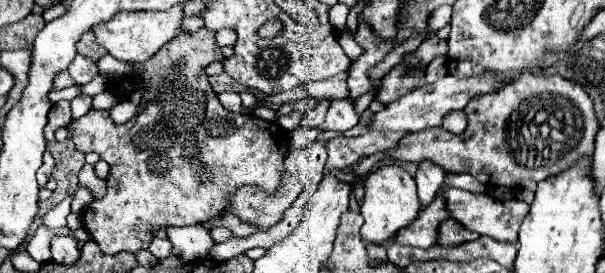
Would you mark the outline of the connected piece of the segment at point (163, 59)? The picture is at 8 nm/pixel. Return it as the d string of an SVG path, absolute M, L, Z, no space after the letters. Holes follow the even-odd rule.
M200 28L196 32L180 32L176 38L166 42L154 56L142 62L140 70L130 82L128 78L108 80L108 86L130 86L136 90L144 88L144 96L130 132L128 122L114 124L108 110L92 110L88 118L82 116L68 124L68 130L72 132L72 142L78 152L98 152L102 160L110 164L106 180L108 194L100 200L94 200L82 214L82 228L90 234L92 240L96 240L104 254L112 256L124 250L138 252L150 246L154 238L152 234L156 230L208 222L228 210L230 196L240 186L258 186L268 194L278 192L284 174L284 158L288 156L290 148L288 132L280 126L276 128L276 122L258 120L250 114L228 112L220 106L218 94L210 86L204 68L210 62L221 60L224 60L224 56L216 46L212 30ZM198 174L210 174L210 182L198 184Z

